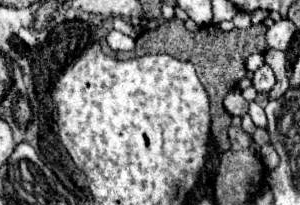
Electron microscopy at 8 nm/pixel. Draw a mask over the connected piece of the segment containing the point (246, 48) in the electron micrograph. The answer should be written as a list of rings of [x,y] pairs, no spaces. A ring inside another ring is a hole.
[[[181,20],[163,22],[157,30],[145,30],[137,38],[135,54],[143,56],[143,54],[163,52],[163,54],[175,56],[177,60],[189,60],[195,64],[197,74],[199,74],[199,78],[201,78],[207,94],[209,94],[209,100],[211,100],[211,134],[213,134],[213,140],[225,152],[225,150],[229,150],[227,130],[231,126],[231,116],[223,108],[223,98],[227,96],[229,90],[233,90],[239,84],[241,78],[247,76],[245,60],[249,58],[249,54],[267,50],[267,44],[265,44],[267,28],[265,28],[265,24],[257,24],[257,26],[249,26],[245,30],[233,28],[229,32],[223,32],[219,26],[211,24],[211,30],[207,26],[203,26],[201,30],[189,32]],[[201,30],[203,30],[203,44],[201,44]]]

